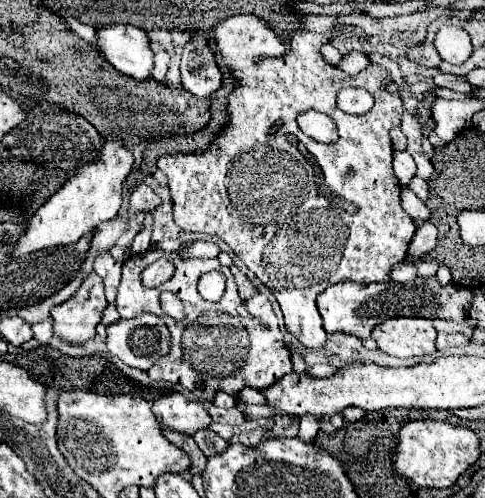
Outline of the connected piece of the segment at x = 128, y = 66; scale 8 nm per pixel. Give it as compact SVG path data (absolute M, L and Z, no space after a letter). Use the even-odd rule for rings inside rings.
M108 25L96 29L96 53L120 73L134 79L152 75L154 55L148 35L134 25Z

